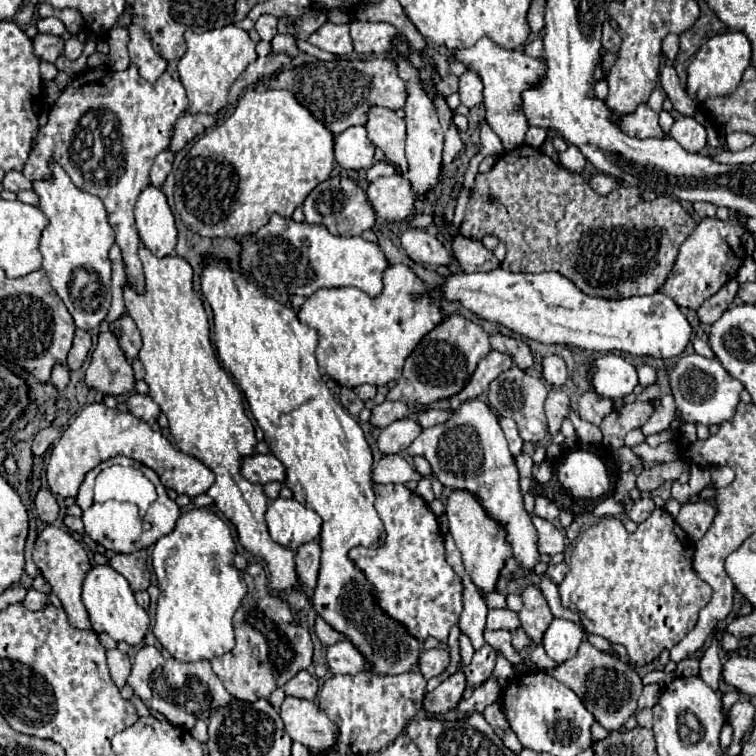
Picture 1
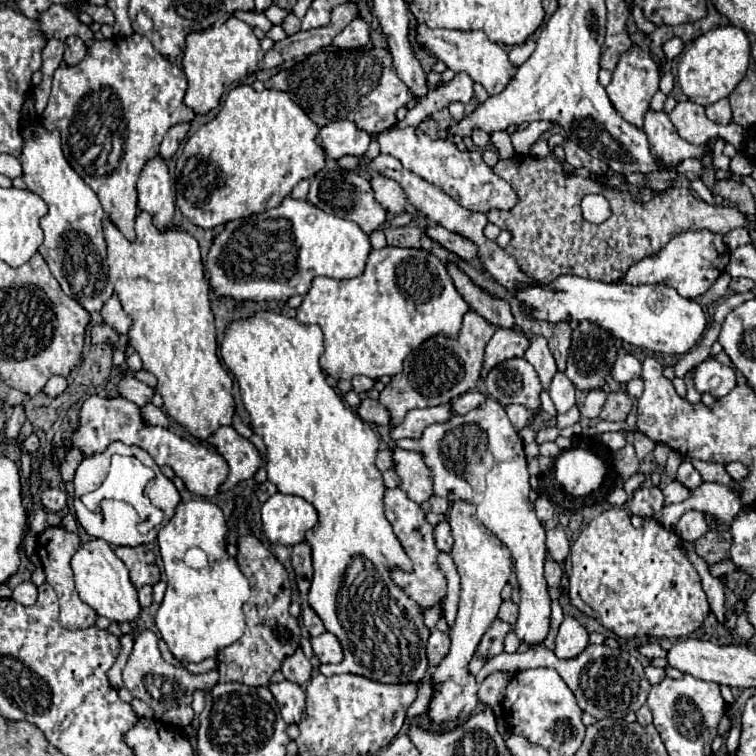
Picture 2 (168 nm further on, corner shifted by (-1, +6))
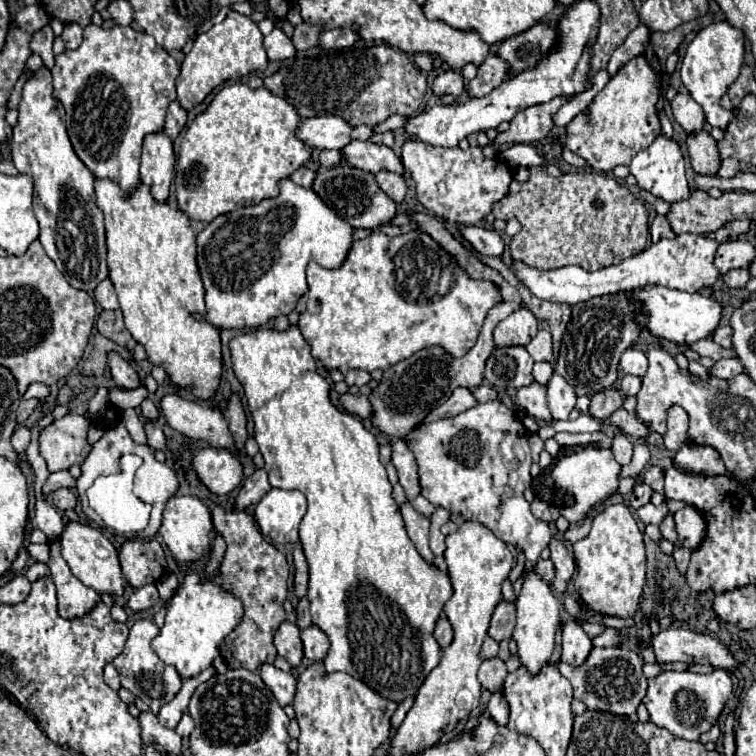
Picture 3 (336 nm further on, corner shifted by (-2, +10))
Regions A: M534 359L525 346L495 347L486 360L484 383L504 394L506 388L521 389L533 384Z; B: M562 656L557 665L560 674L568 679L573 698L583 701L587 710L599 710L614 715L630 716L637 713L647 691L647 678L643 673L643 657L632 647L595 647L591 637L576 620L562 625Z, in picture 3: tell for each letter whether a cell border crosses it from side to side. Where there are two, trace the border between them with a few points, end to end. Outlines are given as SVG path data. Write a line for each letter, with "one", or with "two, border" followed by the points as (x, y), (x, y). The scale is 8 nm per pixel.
A: one
B: two, border (593, 646), (580, 665), (574, 666), (561, 662)

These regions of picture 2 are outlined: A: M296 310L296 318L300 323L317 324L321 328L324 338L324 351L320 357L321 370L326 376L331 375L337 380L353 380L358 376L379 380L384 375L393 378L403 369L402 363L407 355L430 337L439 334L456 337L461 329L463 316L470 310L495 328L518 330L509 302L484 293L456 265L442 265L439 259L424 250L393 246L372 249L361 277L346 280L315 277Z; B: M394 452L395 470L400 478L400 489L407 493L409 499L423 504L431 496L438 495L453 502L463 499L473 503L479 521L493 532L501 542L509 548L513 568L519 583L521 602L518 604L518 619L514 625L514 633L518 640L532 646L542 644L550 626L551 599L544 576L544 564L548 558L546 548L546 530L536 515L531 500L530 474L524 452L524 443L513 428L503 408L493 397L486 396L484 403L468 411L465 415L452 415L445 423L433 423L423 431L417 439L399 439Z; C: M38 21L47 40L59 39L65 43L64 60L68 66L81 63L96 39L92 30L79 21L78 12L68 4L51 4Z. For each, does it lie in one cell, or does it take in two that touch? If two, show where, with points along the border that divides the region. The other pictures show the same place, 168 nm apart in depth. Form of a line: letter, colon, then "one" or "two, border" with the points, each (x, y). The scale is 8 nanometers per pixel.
A: two, border (446, 266), (445, 268), (454, 288), (470, 309)
B: two, border (396, 449), (415, 450), (420, 454), (430, 469), (434, 493)
C: two, border (63, 41), (68, 36), (75, 35), (82, 40), (87, 48)

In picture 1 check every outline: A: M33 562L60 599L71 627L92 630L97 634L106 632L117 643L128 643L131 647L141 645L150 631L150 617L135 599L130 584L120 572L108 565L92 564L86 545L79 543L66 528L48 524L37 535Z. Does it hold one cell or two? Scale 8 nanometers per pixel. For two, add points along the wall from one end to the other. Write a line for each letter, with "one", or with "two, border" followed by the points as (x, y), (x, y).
A: two, border (91, 565), (84, 573), (80, 592), (81, 601), (87, 611), (91, 627)

